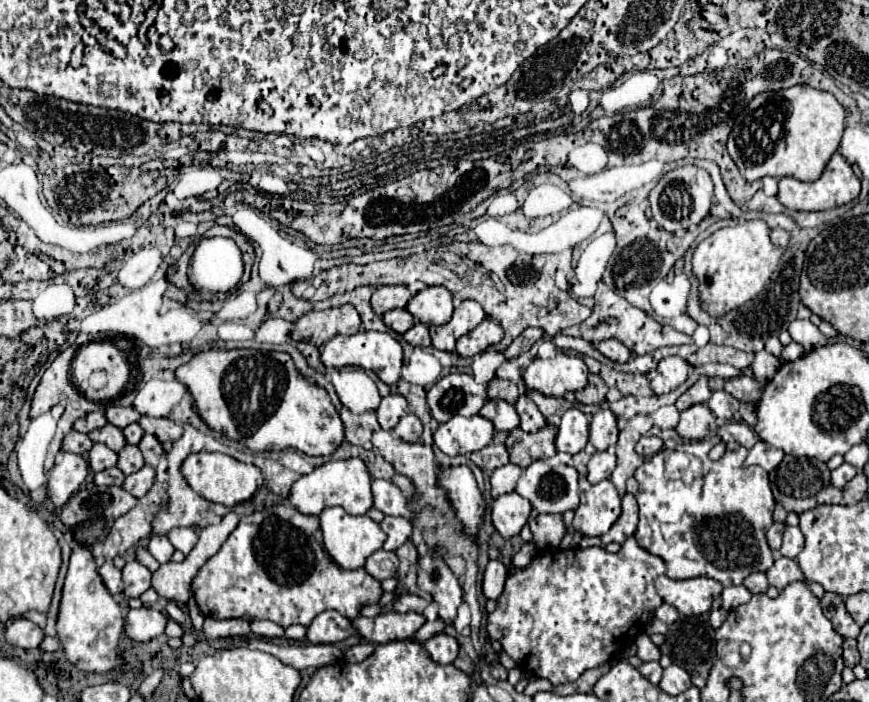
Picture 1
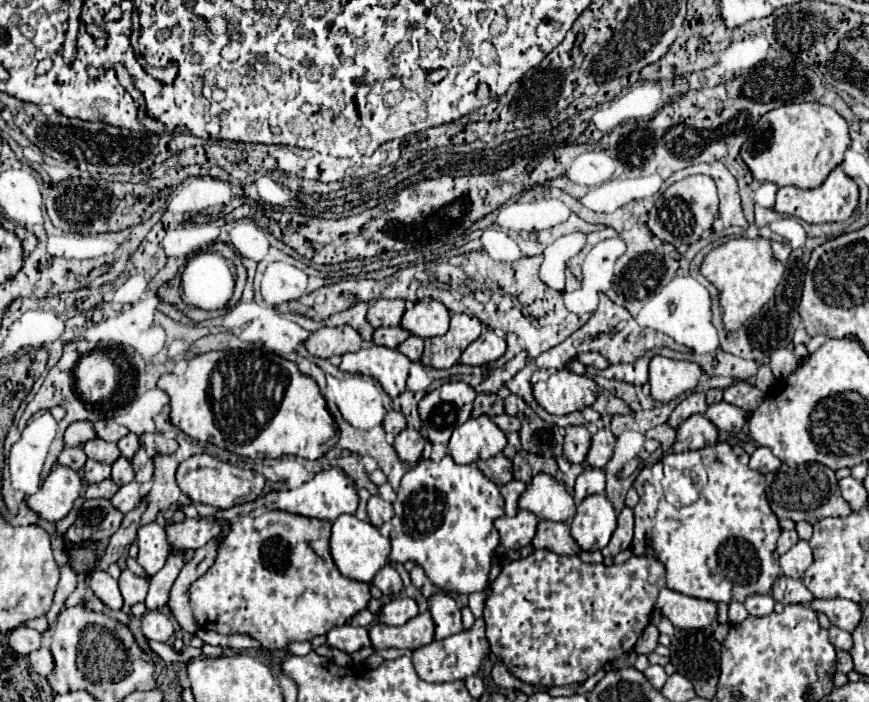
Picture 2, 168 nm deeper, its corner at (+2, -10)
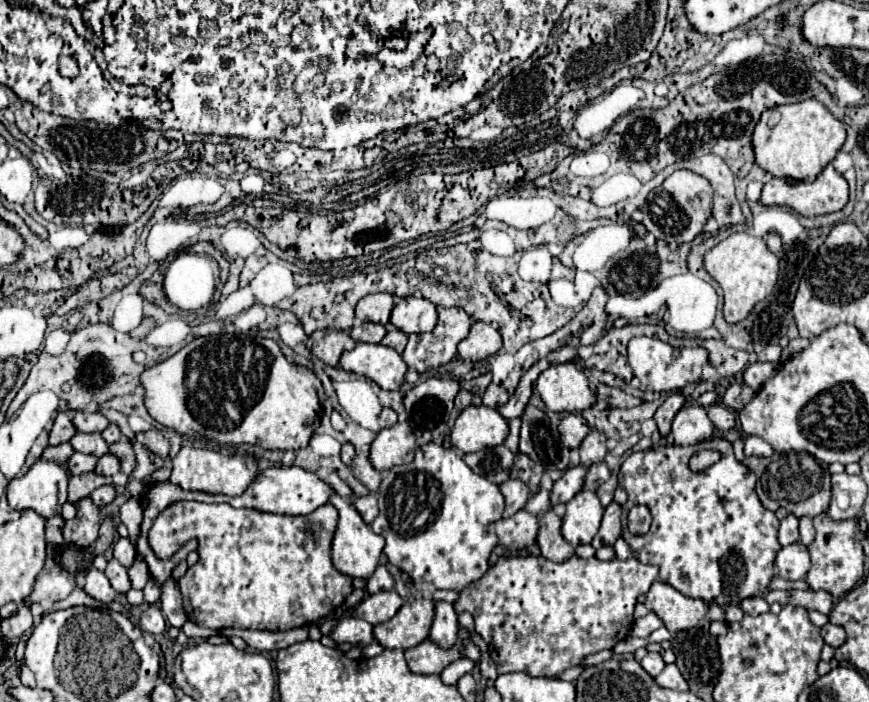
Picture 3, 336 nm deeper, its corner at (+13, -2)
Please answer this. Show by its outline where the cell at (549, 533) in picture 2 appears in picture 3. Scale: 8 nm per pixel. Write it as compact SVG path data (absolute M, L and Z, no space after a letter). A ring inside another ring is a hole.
M548 510L546 514L542 514L538 518L538 536L536 536L536 544L542 552L544 558L554 560L554 562L564 562L574 554L574 546L570 542L564 540L564 536L560 534L560 524L562 520Z

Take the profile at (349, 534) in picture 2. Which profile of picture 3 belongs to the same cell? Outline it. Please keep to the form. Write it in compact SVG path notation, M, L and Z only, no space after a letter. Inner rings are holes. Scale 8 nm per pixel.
M334 494L330 504L338 510L338 526L336 526L334 540L332 540L334 568L340 570L342 574L350 576L350 578L368 578L376 570L376 566L380 562L380 554L382 554L382 548L384 548L384 538L374 534L372 528L356 512L356 508L348 500L344 500L342 496Z

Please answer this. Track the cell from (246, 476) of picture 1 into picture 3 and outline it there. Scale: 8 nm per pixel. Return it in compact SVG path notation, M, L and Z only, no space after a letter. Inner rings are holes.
M180 448L176 458L172 460L170 482L180 486L182 490L198 490L208 494L226 494L240 496L256 478L258 466L256 460L244 454L222 454L214 450L198 450L198 448Z

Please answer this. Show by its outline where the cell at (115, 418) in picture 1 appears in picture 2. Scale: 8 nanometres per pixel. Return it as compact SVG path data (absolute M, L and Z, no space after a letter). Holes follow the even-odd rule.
M101 420L101 422L95 422L93 424L97 436L101 440L109 440L109 442L119 442L123 436L129 434L129 430L125 426L119 426L117 422L113 420Z

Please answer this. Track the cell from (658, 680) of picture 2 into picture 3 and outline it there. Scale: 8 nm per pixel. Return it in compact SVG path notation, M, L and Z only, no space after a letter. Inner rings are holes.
M648 652L644 658L642 658L642 668L652 676L652 678L656 678L660 672L662 672L662 668L666 666L664 664L664 660L662 660L662 656L658 654L658 652Z

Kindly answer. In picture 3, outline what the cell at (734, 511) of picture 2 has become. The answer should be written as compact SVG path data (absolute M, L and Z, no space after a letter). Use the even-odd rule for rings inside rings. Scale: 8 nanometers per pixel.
M714 436L694 446L662 444L646 452L634 452L624 460L618 472L618 484L628 492L624 512L638 504L650 508L652 526L648 534L632 536L624 520L622 538L628 542L634 558L644 564L656 564L660 568L660 582L670 584L672 588L690 598L700 598L708 604L718 606L740 604L740 600L750 596L764 596L770 580L774 578L774 556L780 550L780 544L776 540L776 528L780 522L774 512L766 510L760 504L754 490L756 476L752 476L752 470L734 458L732 444L726 438ZM704 448L722 452L722 458L702 472L692 472L688 468L688 460L694 452Z

